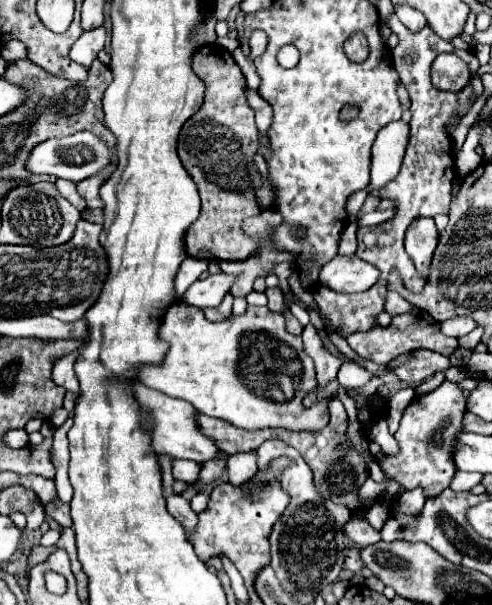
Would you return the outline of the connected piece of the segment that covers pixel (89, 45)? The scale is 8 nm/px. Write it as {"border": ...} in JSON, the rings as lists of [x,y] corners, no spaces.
{"border":[[[100,26],[96,30],[84,32],[80,36],[80,40],[74,42],[72,50],[70,50],[70,58],[76,64],[82,64],[84,68],[90,68],[90,64],[98,58],[98,52],[104,48],[104,40],[106,40],[106,30]]]}

